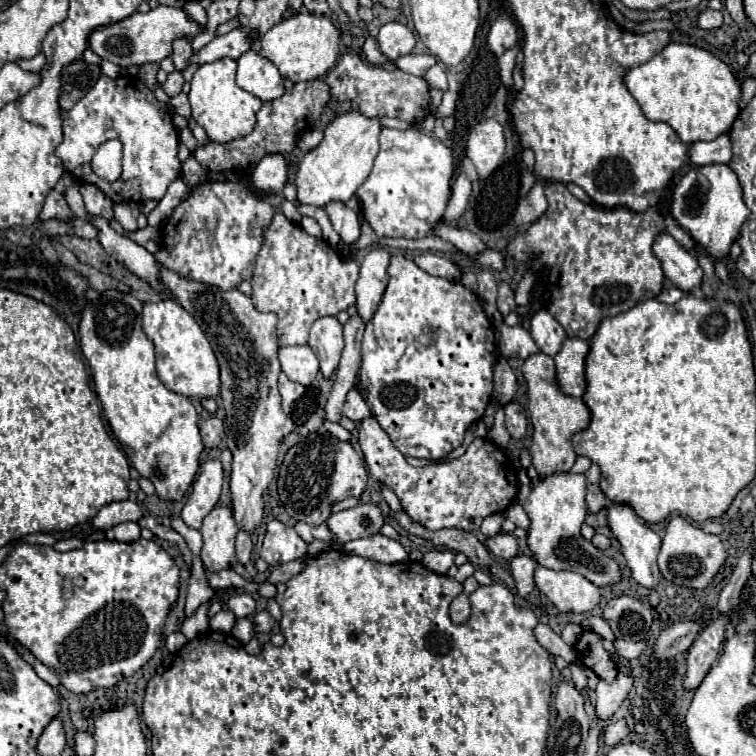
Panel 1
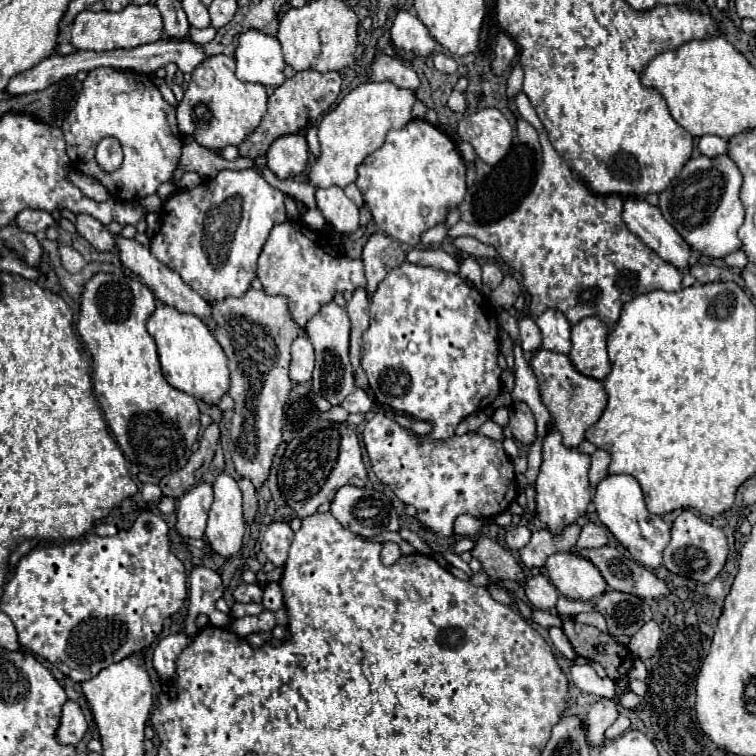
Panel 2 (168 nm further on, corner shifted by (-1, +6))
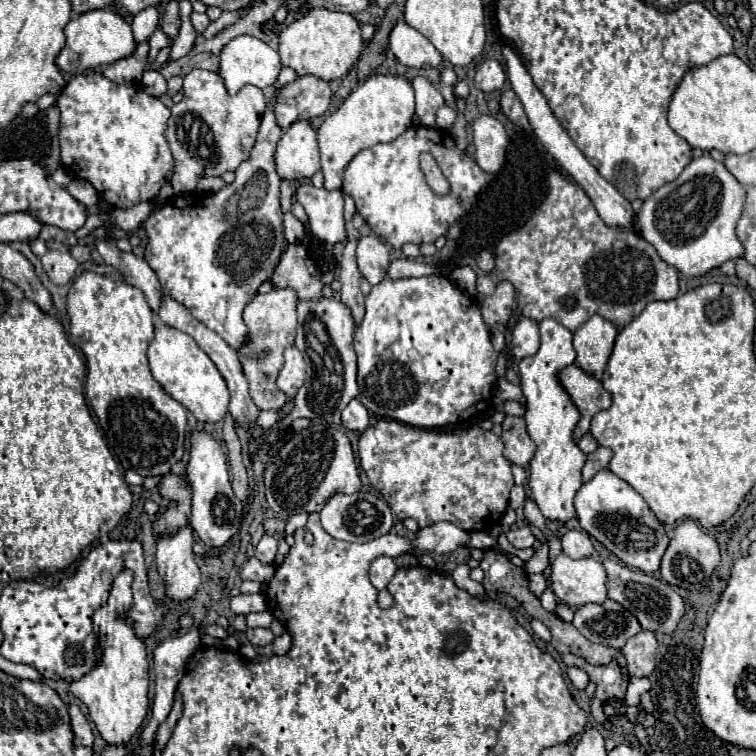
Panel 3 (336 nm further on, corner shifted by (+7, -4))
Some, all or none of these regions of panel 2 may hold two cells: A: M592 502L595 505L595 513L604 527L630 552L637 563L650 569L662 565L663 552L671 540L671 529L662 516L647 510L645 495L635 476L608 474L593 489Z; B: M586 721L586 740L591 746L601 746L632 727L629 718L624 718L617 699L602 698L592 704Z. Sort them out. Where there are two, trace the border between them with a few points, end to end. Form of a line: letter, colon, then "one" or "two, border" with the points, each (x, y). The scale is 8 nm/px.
A: one
B: two, border (622, 715), (604, 732), (606, 740)

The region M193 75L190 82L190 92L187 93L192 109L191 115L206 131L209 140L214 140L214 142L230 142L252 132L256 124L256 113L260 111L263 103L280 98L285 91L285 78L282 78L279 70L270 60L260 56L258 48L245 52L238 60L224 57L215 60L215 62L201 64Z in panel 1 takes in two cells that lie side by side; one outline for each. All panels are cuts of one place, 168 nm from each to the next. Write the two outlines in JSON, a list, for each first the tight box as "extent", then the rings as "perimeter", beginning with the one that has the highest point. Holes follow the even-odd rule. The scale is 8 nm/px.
[{"extent":[236,48,284,102],"perimeter":[[[258,48],[245,52],[237,60],[236,84],[260,101],[271,102],[284,95],[284,81],[276,66],[260,56]]]},{"extent":[187,57,263,142],"perimeter":[[[224,57],[199,65],[191,78],[187,95],[192,118],[206,131],[209,140],[214,142],[230,142],[252,132],[256,124],[256,113],[263,105],[259,98],[237,86],[236,74],[237,60]]]}]

